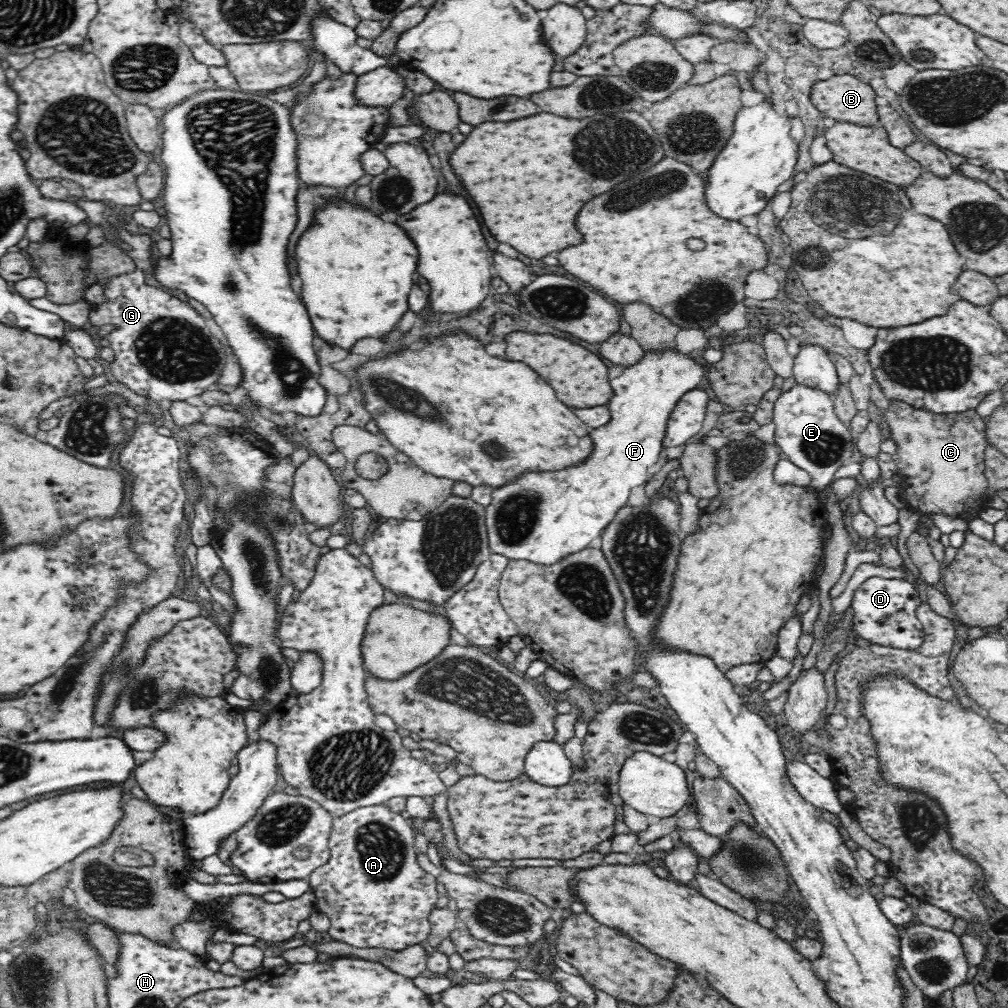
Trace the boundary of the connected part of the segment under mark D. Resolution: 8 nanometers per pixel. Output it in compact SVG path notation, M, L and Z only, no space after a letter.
M873 576L853 592L850 608L853 609L854 630L861 638L874 644L906 650L917 649L923 643L925 635L922 621L916 614L920 605L921 600L911 580Z

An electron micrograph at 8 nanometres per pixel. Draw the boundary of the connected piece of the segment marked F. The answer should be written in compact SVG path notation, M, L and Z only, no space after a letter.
M676 350L656 351L645 352L642 362L625 369L616 380L610 381L614 390L607 403L611 420L600 428L590 430L594 441L593 454L584 466L552 474L522 474L522 480L516 484L500 486L492 491L491 502L485 506L485 525L491 552L505 556L508 560L526 560L550 566L586 549L614 520L618 510L626 506L632 488L648 480L648 469L656 464L663 450L665 428L673 408L684 394L696 389L703 374L702 366Z

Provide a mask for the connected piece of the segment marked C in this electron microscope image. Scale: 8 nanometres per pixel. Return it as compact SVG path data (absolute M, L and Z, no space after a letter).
M889 400L885 415L889 437L896 445L892 460L896 463L896 475L902 480L904 502L909 508L921 514L943 514L948 516L961 515L968 506L980 510L983 500L988 498L986 489L989 488L985 475L985 449L987 439L983 433L985 423L976 409L959 413L933 413L930 410L916 408L904 401Z

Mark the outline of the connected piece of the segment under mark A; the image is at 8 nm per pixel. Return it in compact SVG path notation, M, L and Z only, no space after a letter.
M386 803L352 810L352 812L342 814L342 816L333 821L333 830L329 839L329 846L331 854L330 861L320 869L316 869L309 877L308 882L316 895L314 903L316 903L317 910L327 913L331 920L331 926L327 932L332 941L344 942L349 946L358 948L405 950L410 946L422 944L423 941L427 940L431 929L428 917L431 910L435 908L434 904L440 896L438 891L436 891L438 880L420 868L420 864L418 864L418 859L416 858L417 848L415 846L414 832L412 828L410 828L406 818L402 818L397 812L393 812L391 807L387 806Z

